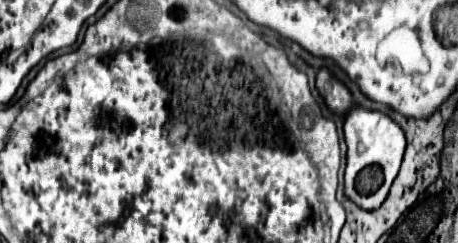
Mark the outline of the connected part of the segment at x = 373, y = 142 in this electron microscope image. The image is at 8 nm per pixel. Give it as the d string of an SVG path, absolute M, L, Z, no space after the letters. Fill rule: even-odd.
M355 104L347 114L345 114L345 126L343 126L343 132L345 132L345 142L347 142L347 168L345 168L345 194L347 198L351 198L357 206L365 208L365 210L375 210L379 208L387 194L389 194L389 188L399 172L399 166L401 166L401 158L403 158L403 152L405 152L405 132L403 128L393 120L389 118L385 112L381 110L369 110L369 108L363 108L359 104ZM369 166L377 166L381 168L383 172L383 182L381 186L371 192L371 194L363 194L359 188L357 188L357 178L363 170L367 170Z

